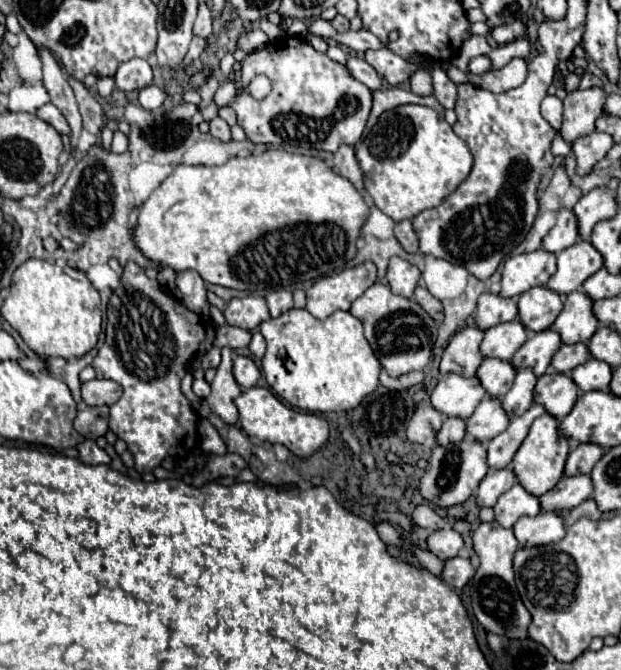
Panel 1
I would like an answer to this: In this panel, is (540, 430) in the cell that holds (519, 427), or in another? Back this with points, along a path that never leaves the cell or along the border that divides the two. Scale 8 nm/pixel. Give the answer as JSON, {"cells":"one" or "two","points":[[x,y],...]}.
{"cells":"two","points":[[510,468],[513,457],[517,454],[521,443],[525,441],[525,437],[529,434],[533,421],[546,412]]}

